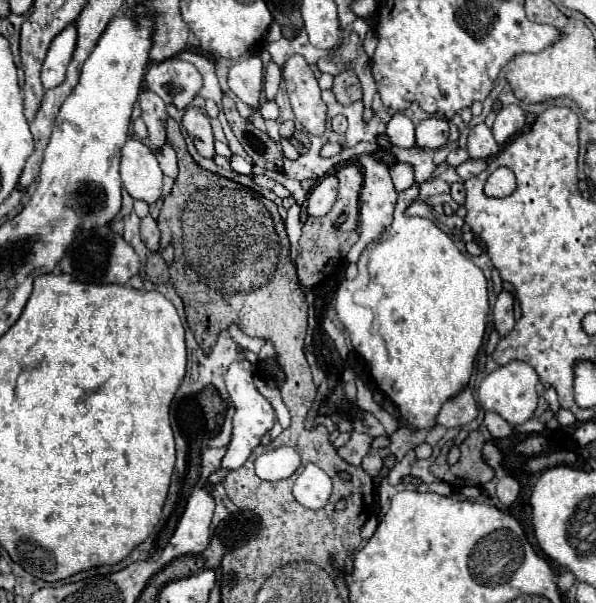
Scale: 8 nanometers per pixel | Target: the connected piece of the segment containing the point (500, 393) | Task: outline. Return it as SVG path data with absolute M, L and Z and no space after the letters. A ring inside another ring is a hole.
M511 361L509 365L497 367L481 381L481 385L477 389L477 397L479 397L479 403L483 409L499 413L509 425L521 425L527 419L531 419L533 411L537 409L537 399L539 399L537 385L539 385L539 375L529 363Z

